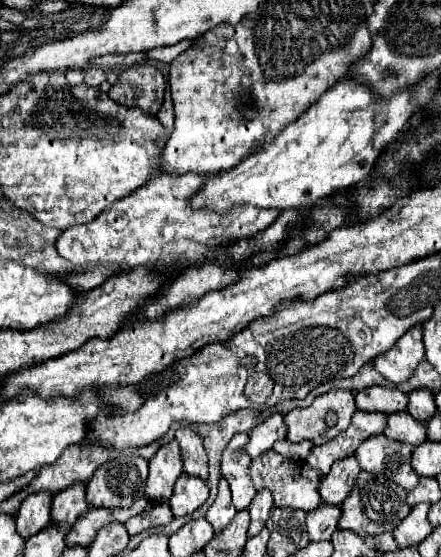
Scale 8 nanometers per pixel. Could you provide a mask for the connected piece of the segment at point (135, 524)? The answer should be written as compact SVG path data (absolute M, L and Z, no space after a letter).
M149 503L145 507L145 511L133 519L129 519L125 523L129 535L137 535L141 531L147 531L151 527L159 527L159 525L167 525L173 519L173 513L169 509L167 503Z

